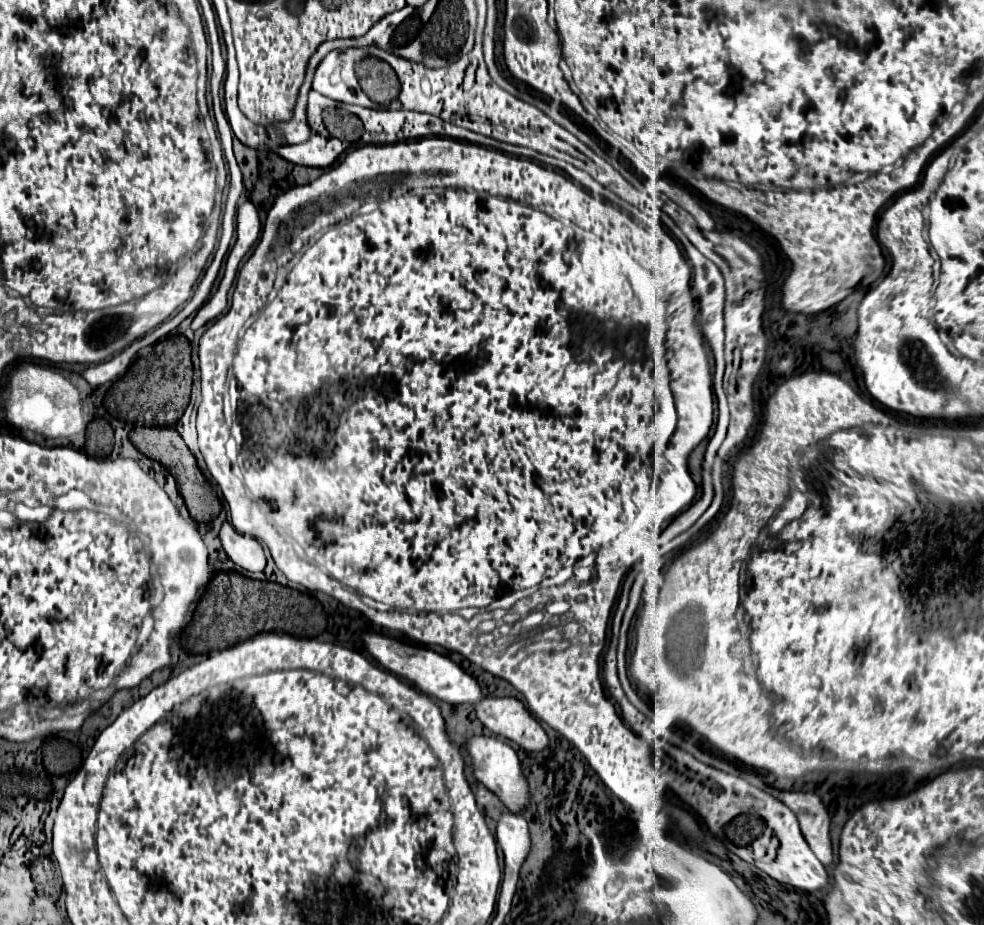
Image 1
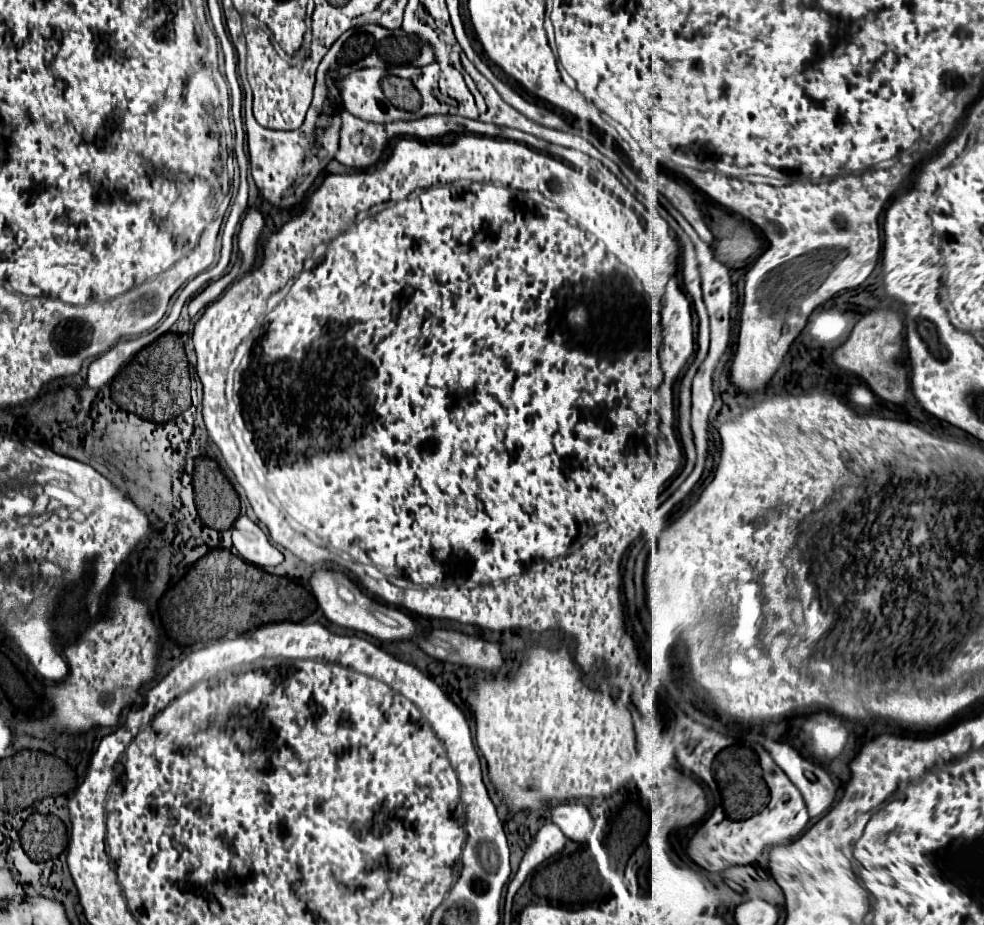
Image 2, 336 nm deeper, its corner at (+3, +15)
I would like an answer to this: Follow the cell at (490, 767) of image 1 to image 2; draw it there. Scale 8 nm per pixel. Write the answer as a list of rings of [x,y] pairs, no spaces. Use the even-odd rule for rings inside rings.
[[[557,803],[549,809],[549,819],[571,839],[577,843],[589,843],[595,831],[595,823],[581,803]]]

